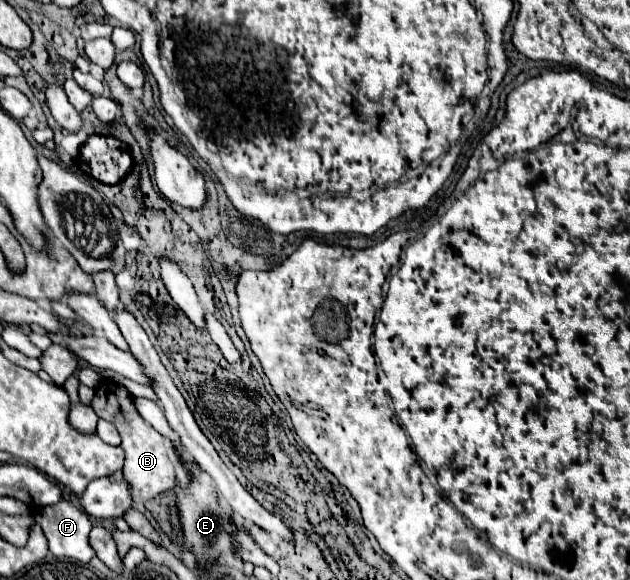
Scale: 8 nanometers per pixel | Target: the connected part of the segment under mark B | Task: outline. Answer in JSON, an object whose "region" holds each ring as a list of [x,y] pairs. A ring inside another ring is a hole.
{"region":[[[104,381],[96,389],[96,397],[92,401],[92,409],[98,413],[98,417],[114,423],[116,429],[120,431],[122,449],[126,451],[124,477],[126,477],[126,481],[130,481],[130,487],[132,487],[132,493],[134,493],[136,501],[146,501],[146,499],[156,497],[162,491],[174,489],[174,485],[176,485],[176,469],[174,469],[166,439],[150,423],[146,423],[138,415],[136,407],[134,407],[134,403],[130,399],[130,393],[126,389],[118,387],[116,383]]]}

